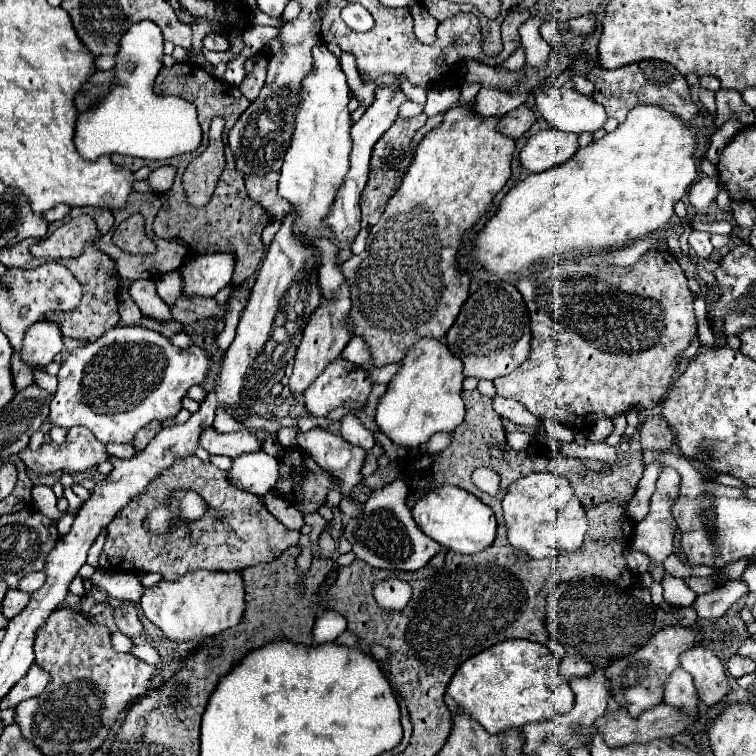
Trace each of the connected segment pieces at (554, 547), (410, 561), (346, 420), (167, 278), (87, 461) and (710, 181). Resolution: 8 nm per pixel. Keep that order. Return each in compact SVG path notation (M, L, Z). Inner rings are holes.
M543 472L515 480L503 498L503 514L511 546L525 552L529 558L551 558L575 552L581 548L587 532L585 510L579 498L575 496L569 480L557 474Z
M399 476L395 482L383 486L381 490L375 490L369 496L363 512L347 522L343 534L351 542L353 554L359 560L365 560L373 568L381 568L381 570L413 572L417 568L423 568L439 552L441 546L421 530L407 532L407 538L399 538L401 526L417 526L411 516L411 510L405 506L405 500L407 500L407 482L403 476ZM377 530L383 530L379 538L377 538Z
M345 414L341 418L341 436L347 442L351 442L353 446L361 446L365 450L371 450L373 444L375 444L375 440L373 440L375 431L379 431L379 429L376 428L374 431L367 430L355 414Z
M169 272L169 274L163 274L157 279L155 278L156 291L163 302L167 306L171 306L171 302L177 300L179 292L181 292L181 278L179 278L179 272Z
M75 426L67 432L63 444L47 442L39 450L25 448L19 452L19 458L35 474L51 472L83 472L95 468L95 464L107 462L111 456L105 450L105 444L99 442L87 428Z
M705 176L697 180L689 190L689 202L697 212L705 212L717 198L717 178Z

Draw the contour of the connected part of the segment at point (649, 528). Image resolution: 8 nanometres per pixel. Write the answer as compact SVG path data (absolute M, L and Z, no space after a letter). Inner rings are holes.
M670 467L661 469L657 490L651 498L649 514L637 524L633 536L633 548L645 552L655 562L663 562L673 552L673 538L677 522L671 512L673 500L679 496L681 476Z

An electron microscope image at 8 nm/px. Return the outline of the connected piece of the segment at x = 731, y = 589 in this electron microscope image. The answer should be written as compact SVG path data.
M729 580L721 588L715 588L703 596L697 596L697 600L691 606L695 608L699 618L707 618L707 620L719 618L747 592L749 592L749 588L743 580Z

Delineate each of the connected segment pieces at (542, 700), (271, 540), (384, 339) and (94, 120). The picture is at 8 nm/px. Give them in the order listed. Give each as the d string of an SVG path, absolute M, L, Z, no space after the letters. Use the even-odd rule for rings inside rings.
M507 640L469 658L459 666L459 670L451 678L447 692L461 708L465 708L491 734L509 728L523 728L529 722L551 720L573 708L573 690L569 688L569 682L563 676L559 676L557 658L549 652L545 644L531 642L531 640Z
M187 456L187 460L175 460L159 480L151 482L151 488L137 498L139 502L131 502L127 506L127 516L119 516L117 524L109 528L109 544L103 546L103 552L109 558L111 568L121 572L157 572L165 580L177 580L187 572L205 568L217 570L217 548L251 548L249 552L241 554L247 564L239 566L253 566L265 564L281 556L283 550L295 546L299 542L299 532L287 530L277 518L273 518L263 500L251 492L243 492L235 488L223 470L205 462L197 456ZM175 490L195 490L203 496L209 504L205 518L195 522L179 522L167 534L149 534L143 530L141 520L159 504L167 502Z
M469 106L449 110L441 126L419 142L395 196L387 202L379 224L371 228L365 250L339 266L351 288L353 302L343 324L349 326L351 322L351 334L365 340L375 368L401 362L407 348L423 336L443 338L469 296L471 276L459 268L457 258L461 240L491 210L495 194L511 176L511 156L515 152L515 142L495 130L497 122L497 118L475 116Z
M143 20L139 24L133 24L119 42L119 52L115 54L115 82L111 92L95 104L95 108L89 108L77 116L75 126L75 146L77 152L85 160L97 160L99 156L111 156L111 154L123 154L123 156L135 156L143 160L169 160L173 156L181 156L187 152L193 152L201 144L201 126L197 122L197 110L189 102L181 102L177 96L157 96L153 92L155 76L161 70L163 60L163 36L159 28L151 20Z

